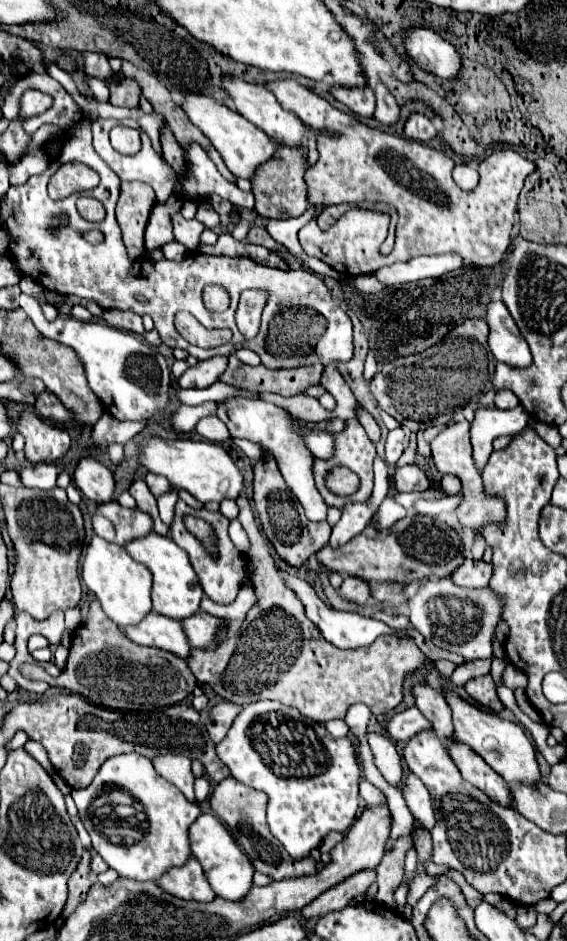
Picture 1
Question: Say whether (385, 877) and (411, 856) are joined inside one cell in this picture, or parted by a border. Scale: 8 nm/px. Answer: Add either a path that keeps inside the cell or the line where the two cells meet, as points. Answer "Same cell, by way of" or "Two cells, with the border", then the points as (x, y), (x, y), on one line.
Two cells, with the border (403, 881), (405, 855), (407, 854), (407, 851), (413, 846)

